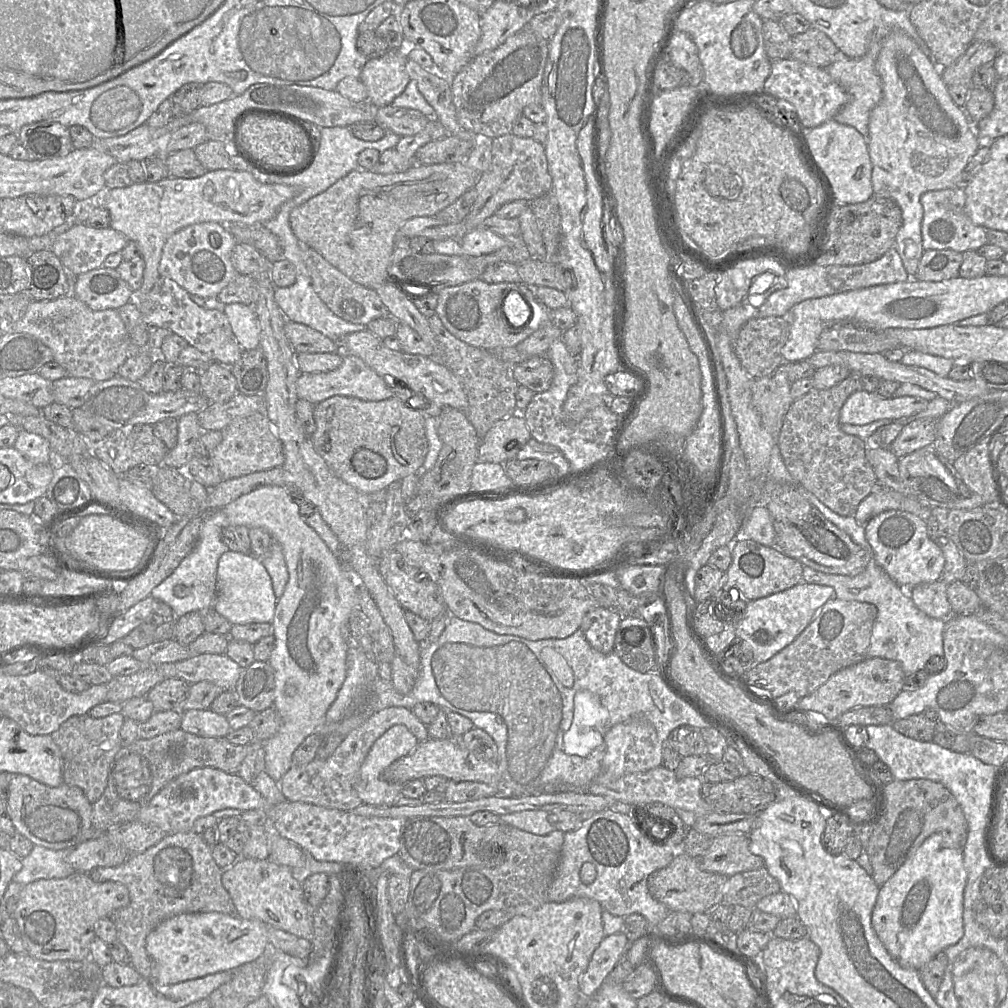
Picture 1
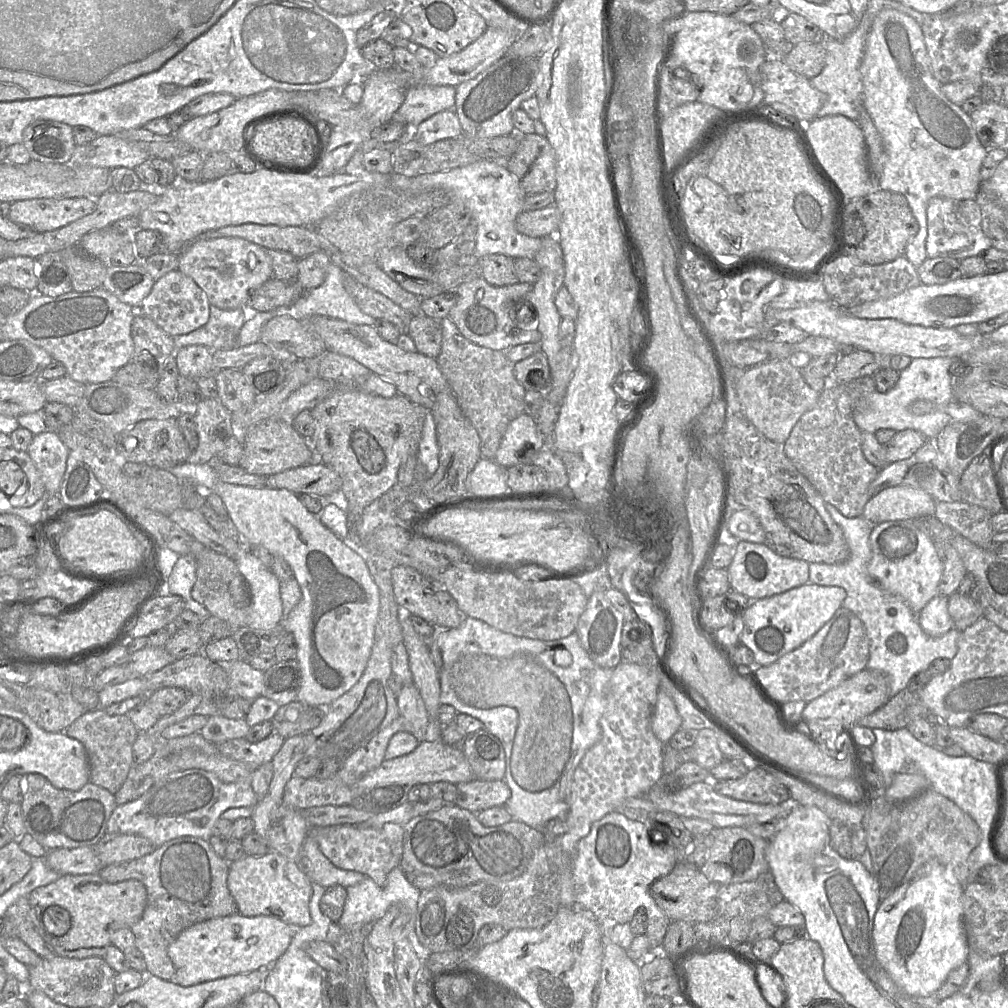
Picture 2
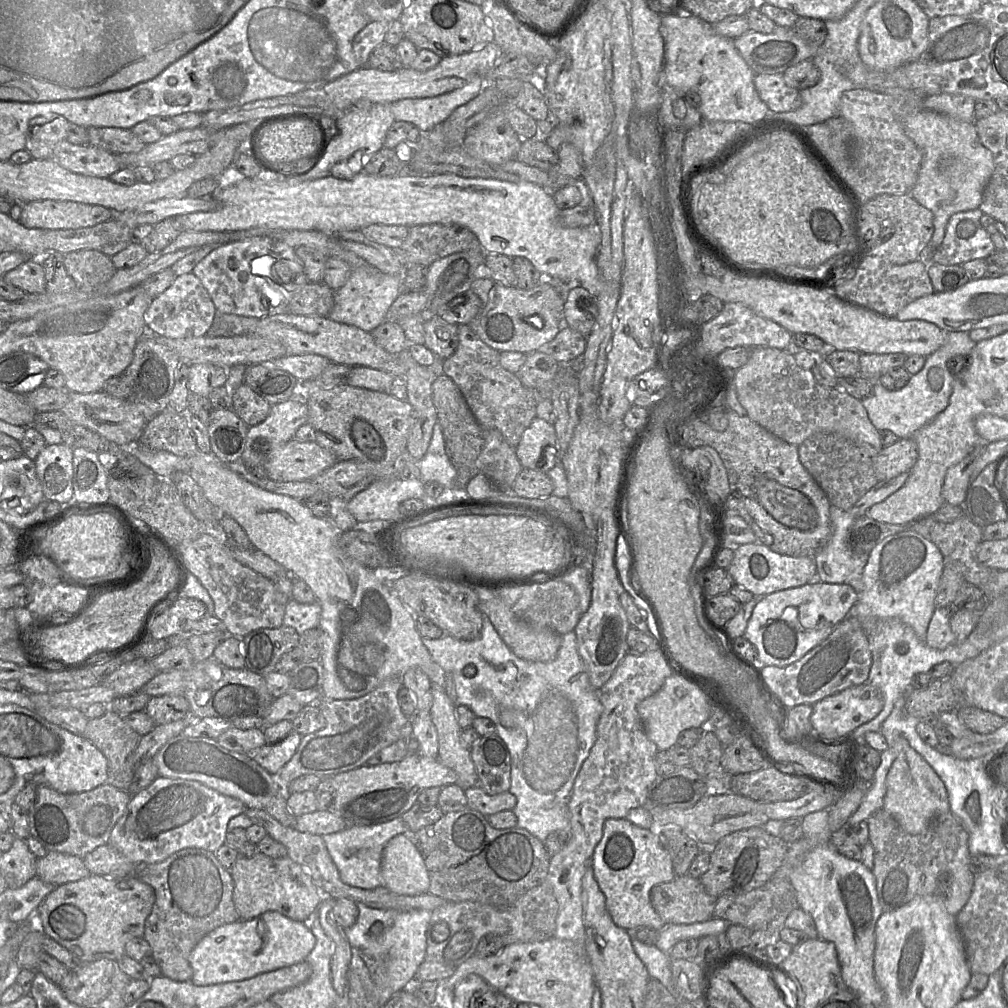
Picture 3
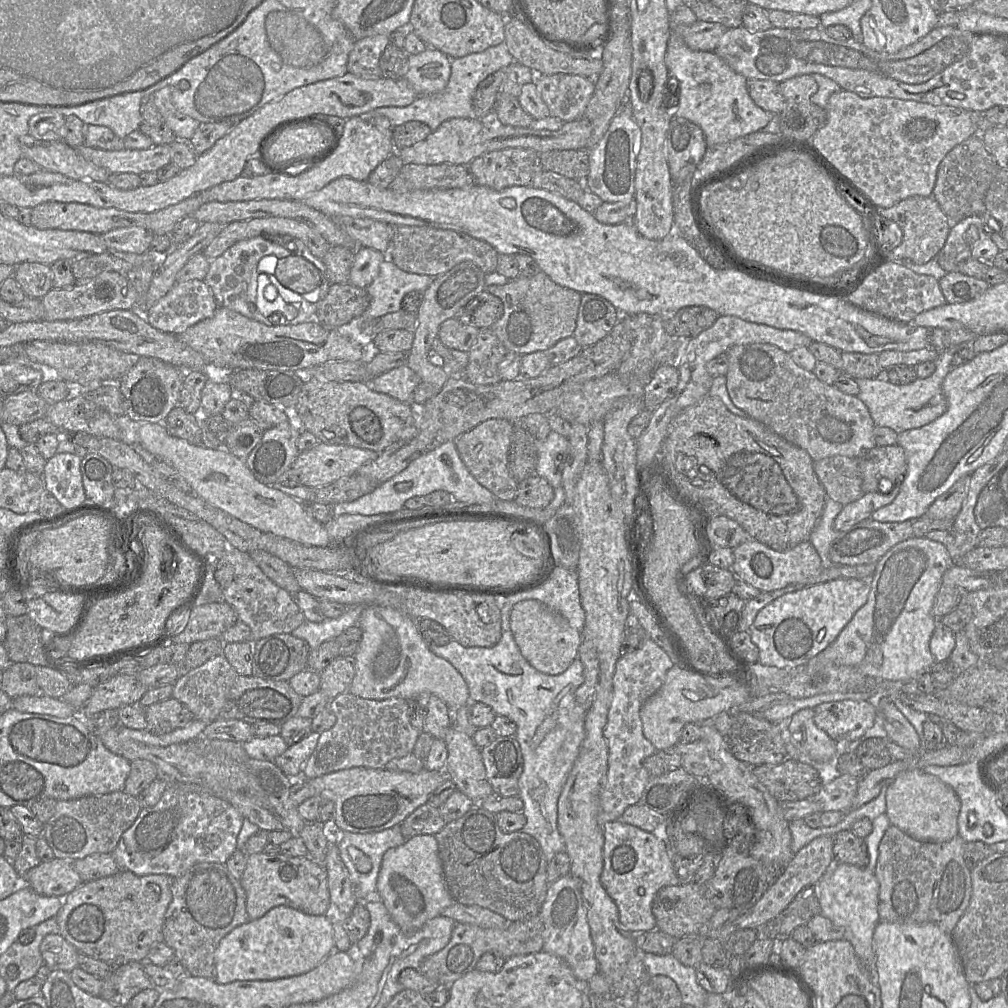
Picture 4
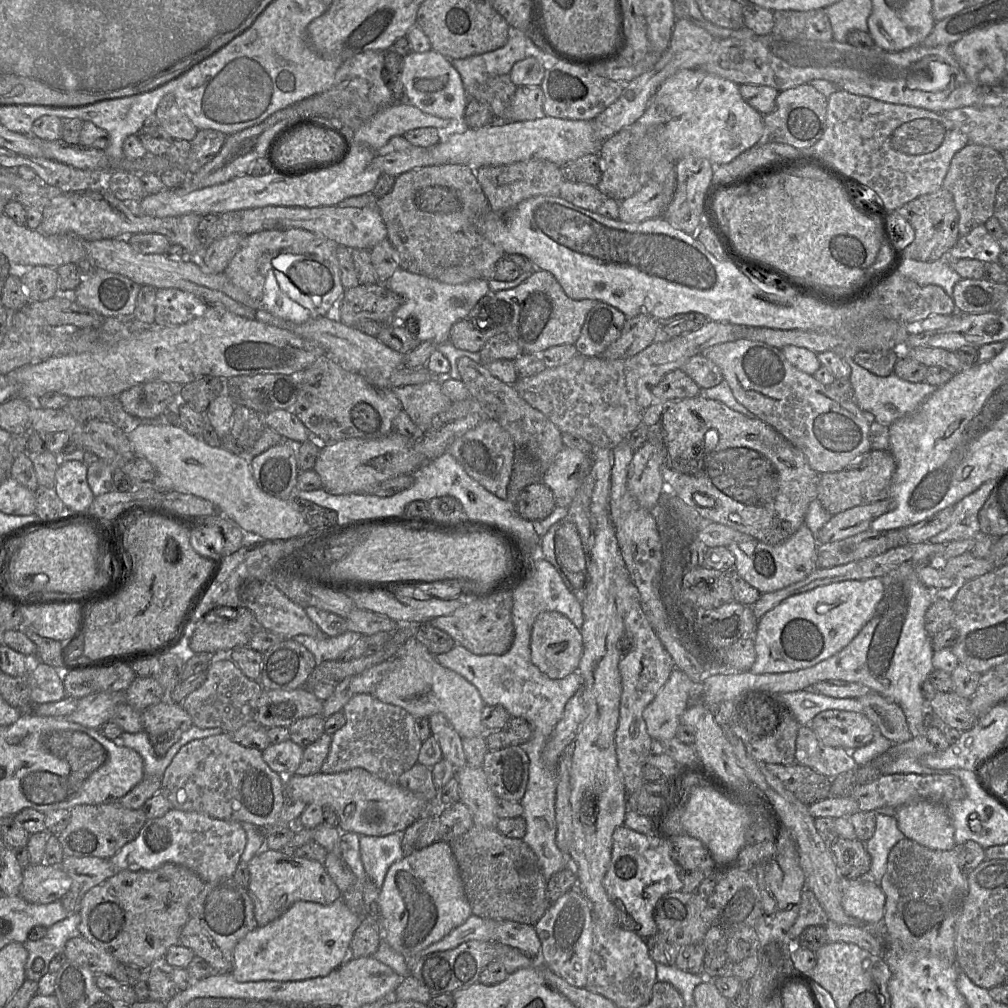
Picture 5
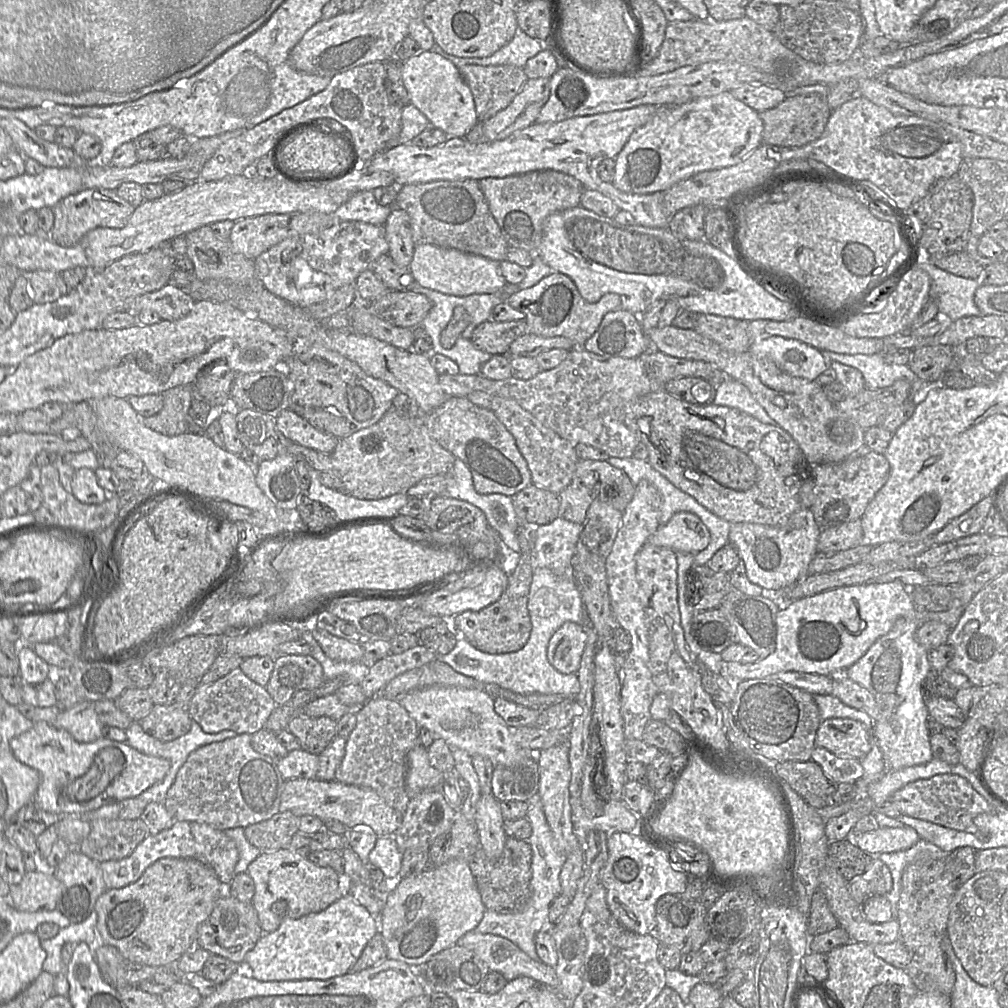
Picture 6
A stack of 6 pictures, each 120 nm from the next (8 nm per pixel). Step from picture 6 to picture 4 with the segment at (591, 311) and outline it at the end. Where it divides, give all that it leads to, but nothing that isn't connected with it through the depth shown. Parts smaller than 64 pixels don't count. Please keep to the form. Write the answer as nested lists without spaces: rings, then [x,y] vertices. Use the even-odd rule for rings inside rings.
[[[544,272],[533,277],[519,276],[504,285],[489,285],[485,291],[499,298],[503,304],[503,315],[490,330],[509,352],[522,356],[546,351],[558,341],[573,336],[581,293],[558,285]]]

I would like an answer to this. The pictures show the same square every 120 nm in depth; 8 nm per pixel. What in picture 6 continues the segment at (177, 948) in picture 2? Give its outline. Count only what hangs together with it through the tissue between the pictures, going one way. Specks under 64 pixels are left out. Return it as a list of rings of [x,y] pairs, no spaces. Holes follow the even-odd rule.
[[[345,893],[320,912],[285,919],[277,930],[264,933],[240,965],[259,981],[327,980],[348,973],[378,931],[377,917]]]

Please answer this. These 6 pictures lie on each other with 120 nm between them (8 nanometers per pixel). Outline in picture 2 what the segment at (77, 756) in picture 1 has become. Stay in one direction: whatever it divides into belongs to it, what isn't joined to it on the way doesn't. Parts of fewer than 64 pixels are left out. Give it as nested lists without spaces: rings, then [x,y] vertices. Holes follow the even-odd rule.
[[[96,708],[74,720],[64,731],[66,735],[80,741],[87,752],[90,764],[90,781],[115,794],[123,785],[134,763],[133,744],[138,730],[129,717],[109,715],[104,708]]]

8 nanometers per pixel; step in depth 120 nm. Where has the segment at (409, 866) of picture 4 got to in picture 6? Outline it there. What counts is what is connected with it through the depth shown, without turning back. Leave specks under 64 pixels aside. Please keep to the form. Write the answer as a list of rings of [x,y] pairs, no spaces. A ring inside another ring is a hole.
[[[458,858],[440,866],[429,866],[423,872],[393,882],[386,904],[377,917],[379,931],[387,950],[387,958],[406,963],[414,969],[422,968],[431,957],[456,944],[467,932],[474,931],[486,908],[481,900],[475,878],[468,862]]]

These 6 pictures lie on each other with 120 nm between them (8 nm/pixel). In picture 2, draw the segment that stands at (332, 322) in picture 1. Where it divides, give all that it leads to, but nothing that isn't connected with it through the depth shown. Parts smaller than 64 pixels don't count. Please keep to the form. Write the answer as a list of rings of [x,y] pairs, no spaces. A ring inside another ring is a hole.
[[[332,263],[320,286],[305,290],[281,313],[287,313],[301,321],[306,321],[315,315],[322,315],[352,324],[372,326],[376,320],[361,311],[343,285],[343,270]]]

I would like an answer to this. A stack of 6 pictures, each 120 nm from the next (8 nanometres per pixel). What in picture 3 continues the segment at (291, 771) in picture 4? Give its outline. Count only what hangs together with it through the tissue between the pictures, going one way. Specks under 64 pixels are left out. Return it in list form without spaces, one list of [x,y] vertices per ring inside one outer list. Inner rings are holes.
[[[293,732],[281,742],[265,744],[245,754],[271,774],[277,774],[293,757],[302,737],[302,735]]]

